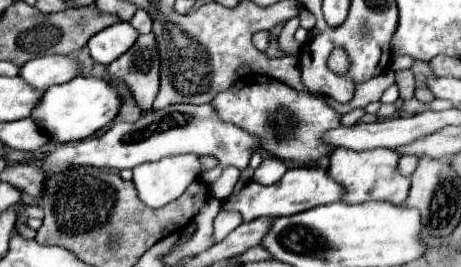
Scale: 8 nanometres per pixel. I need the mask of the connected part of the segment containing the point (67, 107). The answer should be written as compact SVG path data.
M76 76L66 84L56 84L48 88L42 94L40 102L34 106L32 120L54 142L64 144L64 142L90 138L94 132L98 132L100 128L104 128L108 122L114 120L114 116L118 114L118 108L120 108L118 92L108 82L94 76L88 76L88 78Z

